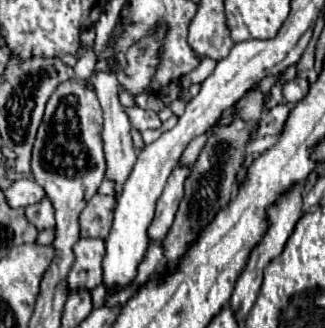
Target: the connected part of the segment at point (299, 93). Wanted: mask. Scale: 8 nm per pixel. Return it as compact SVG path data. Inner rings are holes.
M296 77L296 79L292 79L284 85L284 99L290 105L300 103L306 97L306 93L308 93L308 81L302 79L302 77Z

